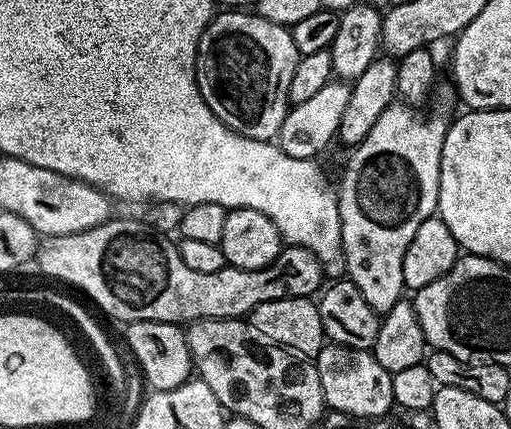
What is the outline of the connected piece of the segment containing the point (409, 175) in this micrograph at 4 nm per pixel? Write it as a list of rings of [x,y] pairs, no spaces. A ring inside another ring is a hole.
[[[402,101],[390,103],[385,109],[385,113],[381,113],[381,117],[377,117],[377,121],[373,125],[373,129],[369,129],[369,133],[365,137],[365,141],[358,143],[350,152],[351,160],[347,163],[347,168],[343,171],[343,177],[337,183],[337,198],[339,200],[339,216],[341,217],[341,241],[343,242],[343,265],[345,268],[346,278],[351,280],[353,285],[357,285],[357,289],[361,289],[365,301],[369,301],[369,305],[374,311],[385,313],[389,309],[393,309],[393,305],[397,305],[399,299],[404,298],[405,288],[403,286],[403,258],[405,257],[405,249],[409,249],[409,241],[413,241],[413,233],[417,233],[421,221],[432,218],[436,214],[439,205],[439,174],[441,173],[441,149],[445,145],[445,133],[449,126],[449,119],[443,115],[427,115],[423,116],[419,109],[408,105]]]

